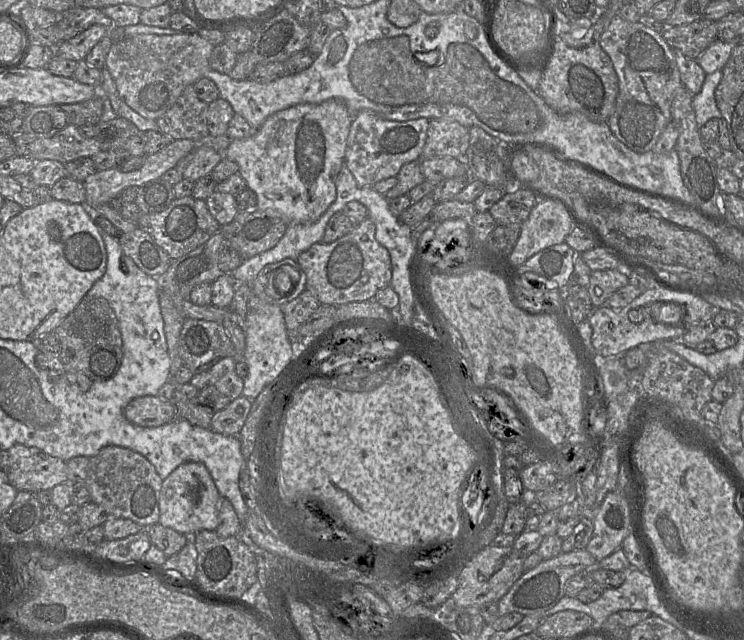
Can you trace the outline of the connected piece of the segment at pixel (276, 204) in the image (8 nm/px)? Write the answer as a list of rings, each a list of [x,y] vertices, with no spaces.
[[[330,99],[320,104],[299,104],[290,108],[278,111],[269,116],[260,128],[248,138],[234,139],[222,152],[222,157],[237,163],[238,173],[245,180],[247,188],[251,189],[257,196],[257,208],[259,210],[275,210],[287,223],[311,223],[318,220],[336,199],[336,177],[344,164],[344,156],[347,147],[347,139],[350,132],[353,116],[349,113],[346,105],[337,99]]]

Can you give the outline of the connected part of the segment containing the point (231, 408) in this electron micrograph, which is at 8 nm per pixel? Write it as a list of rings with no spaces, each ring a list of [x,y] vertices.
[[[243,395],[231,401],[225,409],[214,413],[210,429],[225,436],[238,436],[253,402]]]

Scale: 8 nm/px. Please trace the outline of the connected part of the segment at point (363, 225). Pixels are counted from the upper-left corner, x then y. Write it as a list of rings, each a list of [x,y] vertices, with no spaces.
[[[369,217],[331,243],[313,244],[299,255],[297,262],[306,275],[306,289],[322,305],[373,300],[379,290],[390,285],[392,278],[389,252],[376,240],[375,225]]]

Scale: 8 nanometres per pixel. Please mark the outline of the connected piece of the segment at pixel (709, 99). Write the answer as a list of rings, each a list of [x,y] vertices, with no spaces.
[[[721,70],[706,74],[701,91],[698,94],[693,95],[692,107],[699,128],[710,119],[721,118],[721,112],[718,109],[715,100],[715,90],[720,83],[721,78]]]

